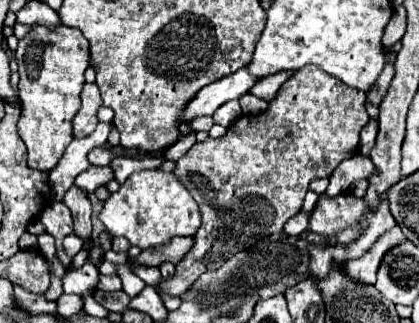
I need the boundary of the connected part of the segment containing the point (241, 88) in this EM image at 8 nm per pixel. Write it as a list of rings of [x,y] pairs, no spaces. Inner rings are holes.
[[[241,67],[237,73],[223,77],[221,81],[213,81],[213,85],[207,85],[193,101],[189,101],[181,123],[189,123],[197,115],[213,115],[215,109],[219,109],[223,103],[249,93],[257,81],[259,77],[253,77],[247,67]]]

